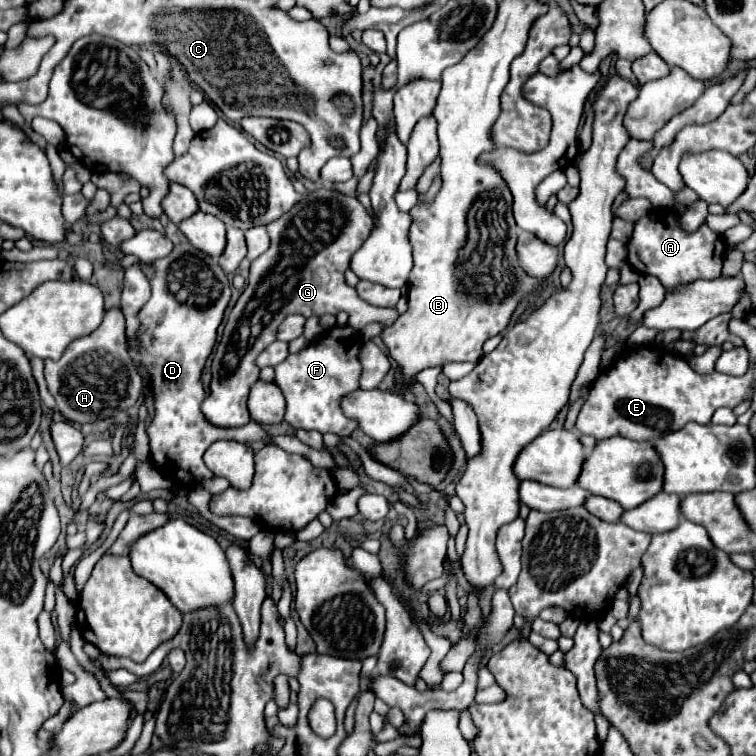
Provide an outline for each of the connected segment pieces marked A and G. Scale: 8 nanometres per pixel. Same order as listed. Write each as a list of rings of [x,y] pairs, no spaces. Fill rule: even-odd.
[[[651,209],[649,215],[635,223],[633,235],[627,241],[627,265],[641,275],[659,277],[667,291],[697,279],[717,279],[721,275],[723,253],[725,243],[721,241],[721,235],[711,231],[707,223],[689,233],[681,227],[679,217],[667,209]]]
[[[331,183],[321,185],[317,191],[309,193],[305,199],[301,199],[281,219],[267,225],[267,231],[271,237],[271,247],[261,257],[251,261],[247,285],[245,285],[241,297],[237,299],[235,307],[229,313],[223,337],[221,337],[221,341],[217,345],[217,353],[213,357],[211,393],[201,405],[201,411],[203,411],[205,419],[209,419],[209,423],[213,423],[215,427],[241,427],[251,421],[249,411],[247,411],[247,395],[249,395],[249,387],[259,379],[259,369],[255,365],[255,357],[269,343],[275,341],[277,327],[287,315],[299,313],[303,317],[311,317],[311,315],[325,315],[325,313],[337,315],[339,311],[345,311],[349,315],[347,325],[357,331],[361,331],[367,323],[373,323],[373,321],[383,323],[383,327],[387,327],[399,317],[395,309],[373,307],[373,305],[365,303],[363,299],[359,299],[355,289],[349,287],[343,279],[343,271],[349,267],[351,255],[365,243],[371,229],[373,229],[373,219],[365,213],[363,205],[353,195],[341,195],[341,193],[333,191]]]

